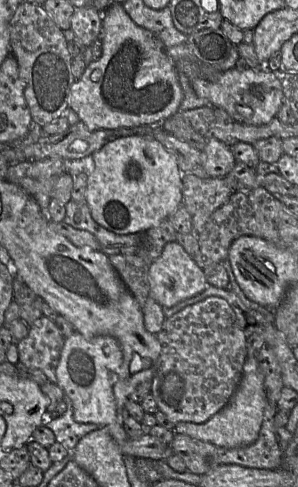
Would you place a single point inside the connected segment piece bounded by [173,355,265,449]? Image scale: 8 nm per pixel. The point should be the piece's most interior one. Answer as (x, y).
(237, 424)

